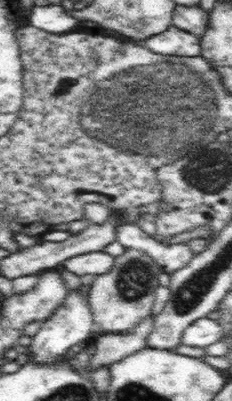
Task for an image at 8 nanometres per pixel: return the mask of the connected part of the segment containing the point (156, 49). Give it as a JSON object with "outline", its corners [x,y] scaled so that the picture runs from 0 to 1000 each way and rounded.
{"outline":[[[737,62],[703,82],[651,87],[595,102],[668,135],[716,142],[845,142],[866,140],[866,117],[849,90]]]}

